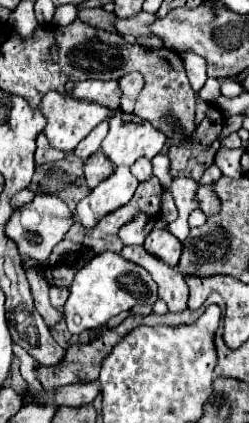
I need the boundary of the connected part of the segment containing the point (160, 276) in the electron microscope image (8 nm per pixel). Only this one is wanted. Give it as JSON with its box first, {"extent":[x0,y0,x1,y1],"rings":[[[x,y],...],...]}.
{"extent":[121,245,189,313],"rings":[[[141,245],[129,247],[129,249],[123,247],[121,255],[127,261],[133,261],[135,265],[141,265],[143,269],[149,271],[153,281],[159,285],[159,299],[167,303],[167,311],[171,311],[171,313],[185,311],[189,289],[185,285],[185,279],[181,277],[181,273],[175,267],[169,267],[163,261],[159,261],[157,257],[145,253],[145,249]]]}

